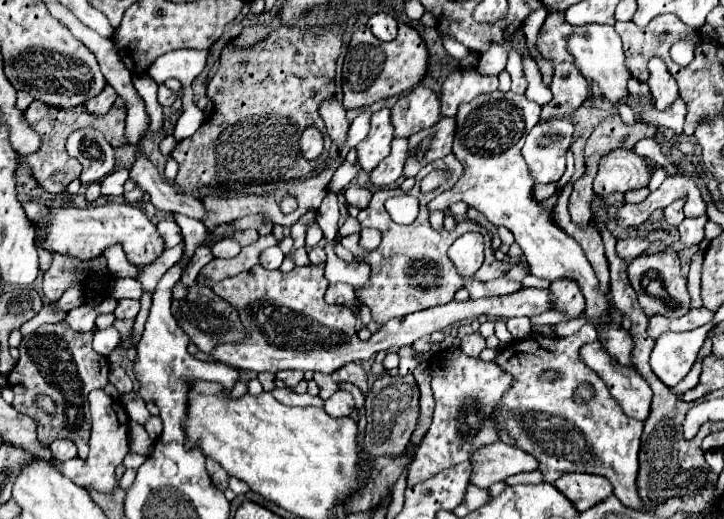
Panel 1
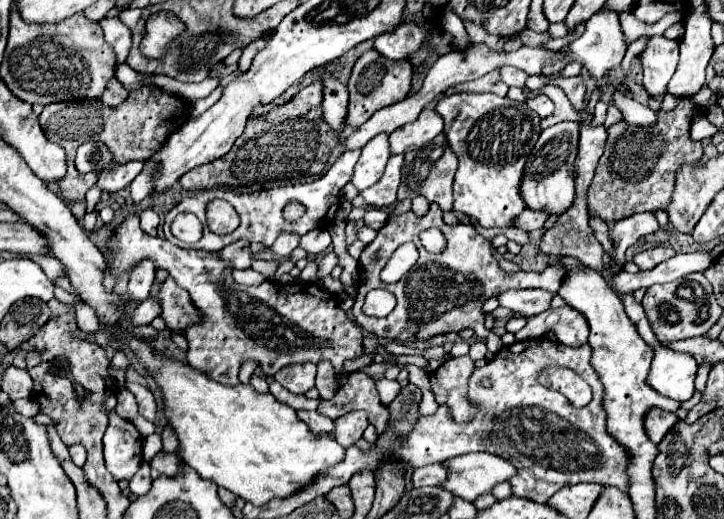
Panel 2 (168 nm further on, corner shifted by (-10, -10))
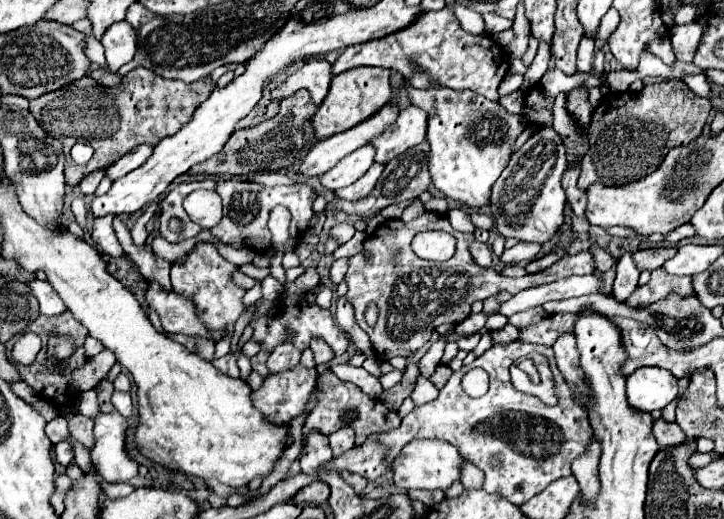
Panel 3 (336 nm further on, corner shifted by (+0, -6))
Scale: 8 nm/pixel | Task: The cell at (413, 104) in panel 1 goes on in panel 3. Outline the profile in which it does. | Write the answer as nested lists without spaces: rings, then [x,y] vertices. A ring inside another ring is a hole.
[[[407,106],[399,112],[397,120],[387,126],[379,136],[371,140],[377,150],[375,162],[387,164],[405,150],[417,146],[425,140],[425,112],[415,106]]]

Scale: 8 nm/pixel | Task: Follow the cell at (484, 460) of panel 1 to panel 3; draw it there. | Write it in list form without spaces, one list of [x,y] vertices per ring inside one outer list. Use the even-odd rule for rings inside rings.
[[[413,440],[401,454],[393,460],[393,484],[403,490],[423,488],[423,490],[447,490],[461,476],[461,464],[465,460],[457,454],[455,446],[445,440]]]

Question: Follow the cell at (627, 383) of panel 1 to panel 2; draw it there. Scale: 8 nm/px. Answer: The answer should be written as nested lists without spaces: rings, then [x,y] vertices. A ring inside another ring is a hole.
[[[651,408],[645,416],[645,432],[651,438],[653,444],[659,444],[663,434],[667,434],[667,430],[677,422],[677,416],[673,412],[665,412],[661,408]]]

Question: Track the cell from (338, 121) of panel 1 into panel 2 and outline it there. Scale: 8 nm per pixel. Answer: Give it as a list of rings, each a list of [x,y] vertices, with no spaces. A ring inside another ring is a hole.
[[[327,78],[323,80],[325,92],[323,92],[323,118],[331,126],[331,130],[339,136],[345,128],[347,118],[347,106],[349,106],[349,94],[347,86],[343,86],[339,80]]]

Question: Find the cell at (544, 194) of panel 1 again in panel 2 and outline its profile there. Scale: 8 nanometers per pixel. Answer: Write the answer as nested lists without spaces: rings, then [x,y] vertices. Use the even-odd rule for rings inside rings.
[[[525,208],[517,218],[515,218],[515,226],[521,228],[521,230],[527,230],[527,232],[533,232],[533,230],[539,230],[543,228],[543,222],[549,218],[549,212],[543,210],[531,210],[531,208]]]

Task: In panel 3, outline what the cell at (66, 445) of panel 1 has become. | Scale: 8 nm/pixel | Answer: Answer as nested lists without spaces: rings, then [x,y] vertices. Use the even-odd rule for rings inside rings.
[[[59,442],[59,444],[55,444],[53,448],[55,448],[55,460],[57,460],[61,466],[67,466],[67,464],[71,462],[71,458],[75,456],[69,442]]]

